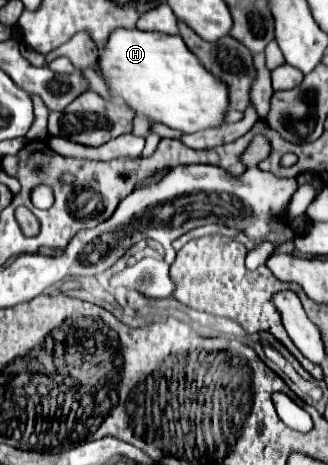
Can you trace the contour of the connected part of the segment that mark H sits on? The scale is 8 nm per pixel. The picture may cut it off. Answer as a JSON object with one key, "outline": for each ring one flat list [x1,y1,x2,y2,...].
{"outline":[[119,27,105,41,97,59,97,69,111,99,121,97,135,115,143,115,183,133,219,127,229,107,227,85,197,61,179,35]]}

